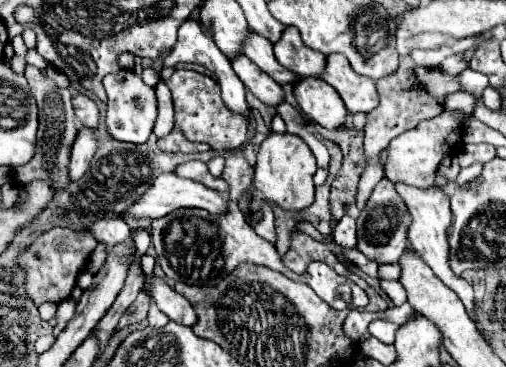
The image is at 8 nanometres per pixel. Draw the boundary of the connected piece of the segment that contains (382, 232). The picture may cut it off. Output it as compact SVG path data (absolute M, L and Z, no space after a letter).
M382 178L376 184L356 224L358 224L358 250L370 260L376 260L378 264L398 262L400 256L410 246L408 236L406 236L406 228L410 228L410 214L406 212L406 204L402 204L394 184L388 178Z

